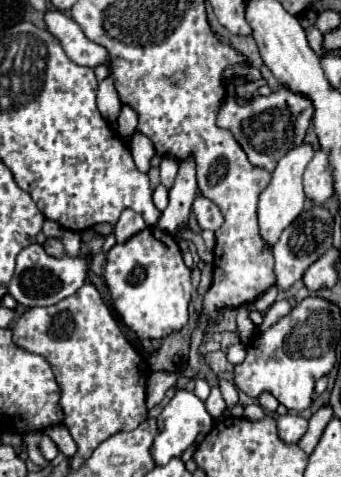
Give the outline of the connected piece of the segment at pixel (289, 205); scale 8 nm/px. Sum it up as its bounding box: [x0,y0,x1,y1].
[258,144,314,248]

